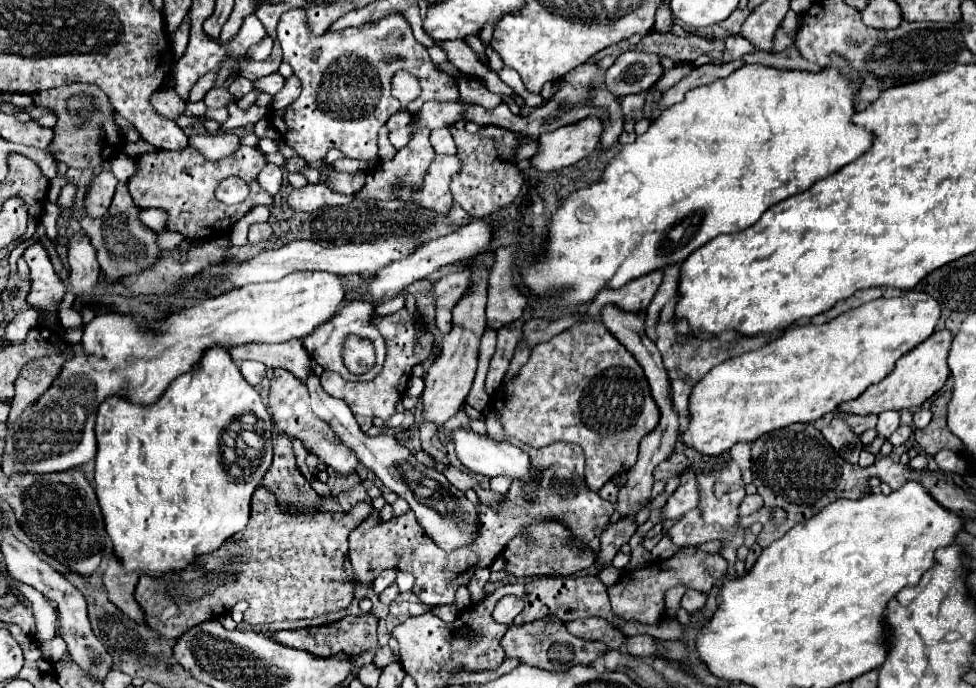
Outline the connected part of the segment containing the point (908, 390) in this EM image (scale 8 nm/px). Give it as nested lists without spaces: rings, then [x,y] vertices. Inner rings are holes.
[[[947,330],[935,332],[931,338],[927,338],[919,346],[915,346],[915,350],[911,350],[911,354],[899,358],[895,370],[887,378],[883,378],[883,382],[867,388],[861,398],[843,402],[837,408],[837,414],[839,412],[845,412],[845,414],[879,414],[883,410],[919,408],[927,398],[931,398],[937,390],[941,390],[945,380],[949,378],[947,354],[949,354],[951,338],[953,338],[951,332],[947,332]],[[857,410],[867,410],[867,412],[857,412]],[[869,410],[879,410],[879,412],[869,412]]]

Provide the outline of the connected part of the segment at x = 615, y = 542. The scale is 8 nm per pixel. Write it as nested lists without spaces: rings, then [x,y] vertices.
[[[627,518],[627,522],[615,522],[609,524],[603,534],[601,534],[601,546],[599,546],[599,554],[595,560],[597,570],[603,570],[611,564],[613,556],[619,552],[619,548],[629,542],[629,538],[635,534],[637,526],[635,526],[635,518]]]

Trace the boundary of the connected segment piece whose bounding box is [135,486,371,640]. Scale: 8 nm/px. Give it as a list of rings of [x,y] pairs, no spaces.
[[[259,486],[255,490],[255,498],[251,500],[251,518],[243,534],[227,540],[219,550],[207,554],[207,558],[201,558],[195,566],[183,572],[163,574],[163,578],[147,578],[147,574],[143,574],[135,586],[135,600],[145,612],[149,628],[167,640],[177,640],[189,628],[227,614],[239,600],[249,602],[245,622],[251,626],[281,620],[317,618],[343,610],[351,604],[355,592],[355,582],[343,570],[347,536],[359,526],[361,520],[367,518],[369,510],[371,508],[363,502],[357,504],[351,512],[301,510],[297,506],[277,502],[275,494],[267,486]]]

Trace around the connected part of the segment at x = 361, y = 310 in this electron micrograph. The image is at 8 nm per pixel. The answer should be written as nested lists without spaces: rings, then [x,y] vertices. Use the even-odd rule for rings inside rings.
[[[359,300],[347,302],[345,306],[341,306],[339,312],[337,312],[331,320],[327,320],[325,324],[317,326],[311,334],[307,334],[305,338],[301,338],[301,342],[303,342],[305,350],[307,350],[307,354],[309,354],[317,364],[321,364],[325,370],[333,370],[333,372],[341,374],[345,380],[355,380],[355,382],[357,382],[357,380],[371,380],[371,378],[375,378],[375,376],[379,374],[379,368],[383,366],[383,360],[385,360],[385,342],[383,342],[383,336],[379,334],[379,330],[375,330],[375,326],[371,324],[373,308],[375,308],[375,304],[359,302]],[[349,334],[355,334],[355,336],[359,336],[359,338],[365,338],[365,340],[369,340],[369,342],[375,346],[375,364],[373,364],[373,368],[371,368],[369,372],[365,372],[365,374],[351,374],[351,372],[347,370],[347,366],[343,364],[343,344],[345,344],[345,338],[347,338]]]

